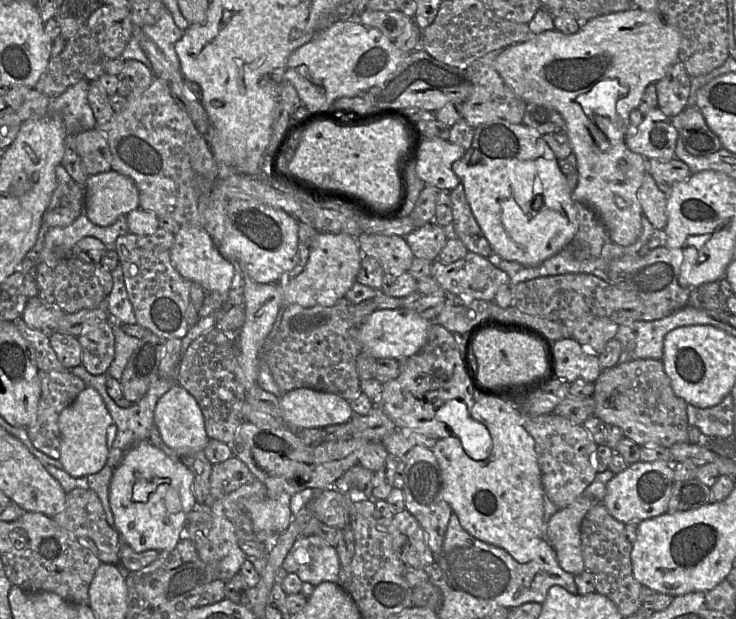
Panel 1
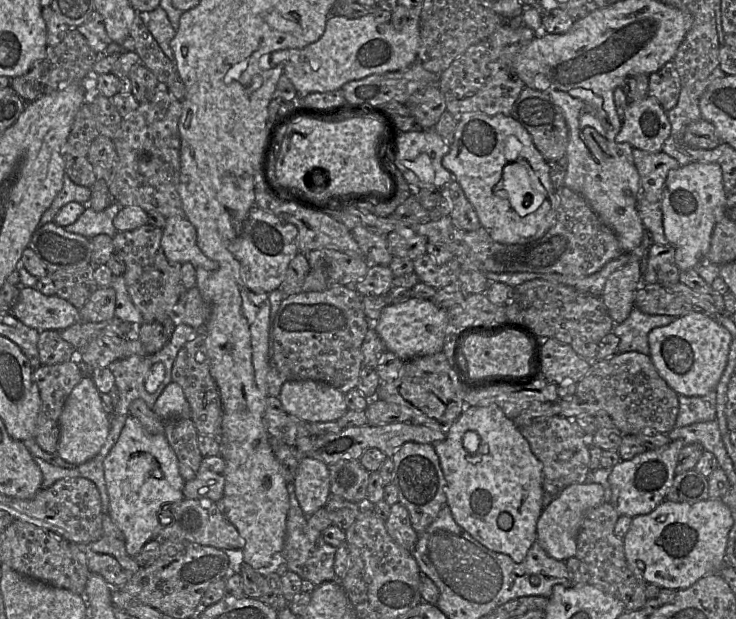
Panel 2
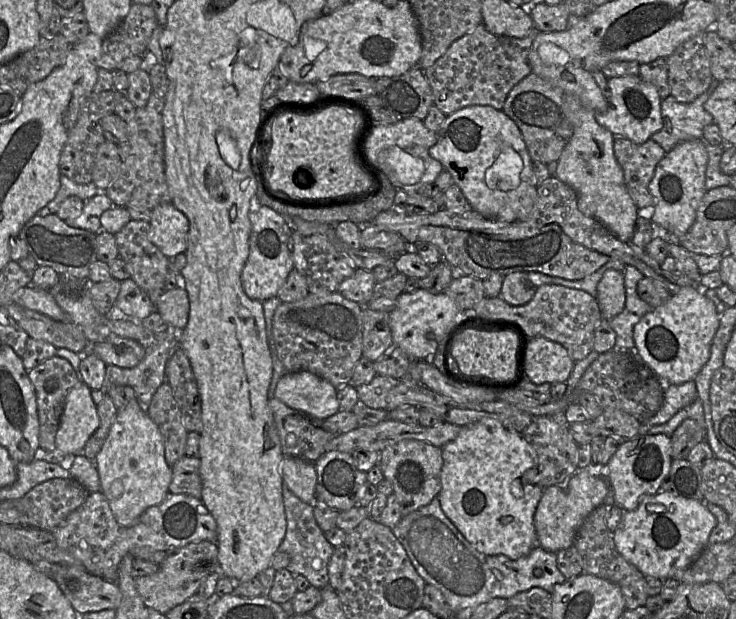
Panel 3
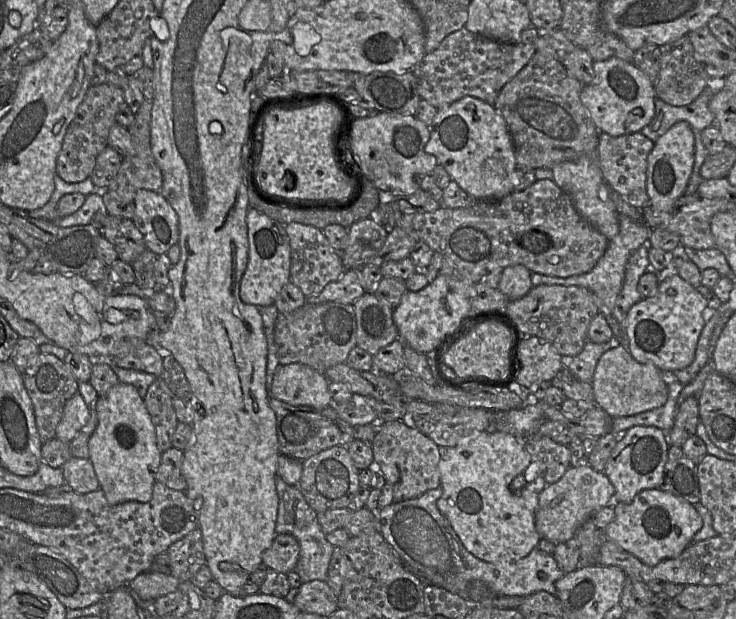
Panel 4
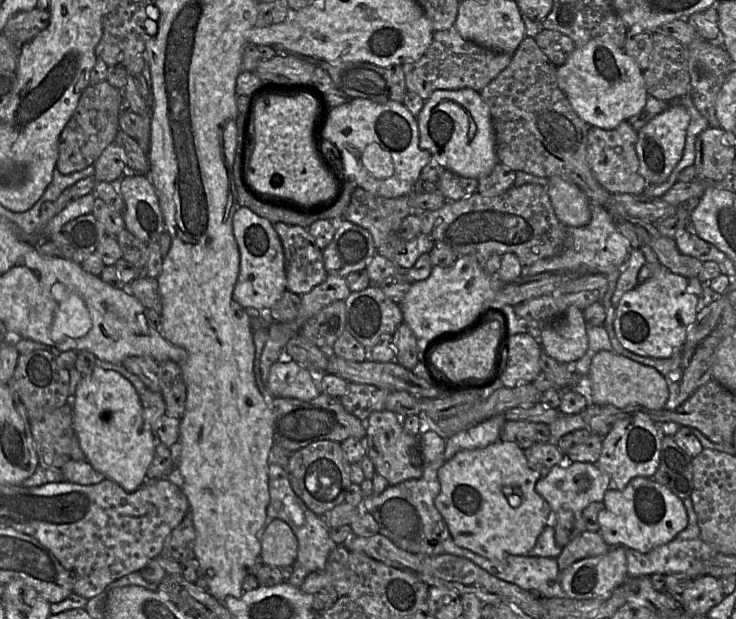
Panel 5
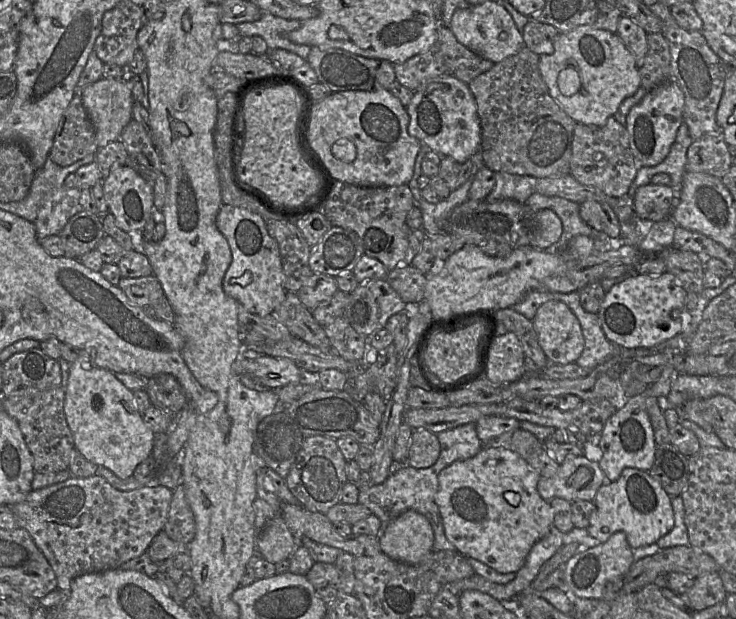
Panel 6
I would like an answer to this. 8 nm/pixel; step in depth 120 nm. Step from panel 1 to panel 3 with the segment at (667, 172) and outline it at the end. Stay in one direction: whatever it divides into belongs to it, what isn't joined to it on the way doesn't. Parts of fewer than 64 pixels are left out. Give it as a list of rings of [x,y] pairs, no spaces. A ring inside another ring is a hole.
[[[615,138],[614,155],[624,174],[624,183],[636,207],[655,206],[655,198],[649,190],[657,164],[666,151],[654,140],[636,144],[626,138]]]

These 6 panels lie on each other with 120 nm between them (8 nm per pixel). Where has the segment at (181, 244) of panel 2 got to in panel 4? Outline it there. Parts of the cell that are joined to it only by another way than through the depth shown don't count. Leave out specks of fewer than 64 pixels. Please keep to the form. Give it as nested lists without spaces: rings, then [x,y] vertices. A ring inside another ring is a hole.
[[[140,189],[133,203],[135,213],[132,221],[142,233],[147,249],[160,255],[178,244],[178,215],[160,192]]]

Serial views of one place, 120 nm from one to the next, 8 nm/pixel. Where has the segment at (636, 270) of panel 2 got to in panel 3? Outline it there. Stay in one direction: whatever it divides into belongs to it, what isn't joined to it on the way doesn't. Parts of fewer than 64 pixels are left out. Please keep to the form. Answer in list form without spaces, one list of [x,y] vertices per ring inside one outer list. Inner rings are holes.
[[[607,270],[597,285],[597,302],[603,319],[620,314],[626,301],[624,271]]]

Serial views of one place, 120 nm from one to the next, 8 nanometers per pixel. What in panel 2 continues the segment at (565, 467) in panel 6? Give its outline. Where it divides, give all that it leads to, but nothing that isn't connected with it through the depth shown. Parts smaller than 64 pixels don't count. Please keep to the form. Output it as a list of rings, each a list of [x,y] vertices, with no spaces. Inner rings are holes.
[[[598,483],[571,484],[543,509],[537,522],[537,541],[550,557],[565,562],[576,556],[577,535],[582,520],[587,511],[604,503],[604,492]]]

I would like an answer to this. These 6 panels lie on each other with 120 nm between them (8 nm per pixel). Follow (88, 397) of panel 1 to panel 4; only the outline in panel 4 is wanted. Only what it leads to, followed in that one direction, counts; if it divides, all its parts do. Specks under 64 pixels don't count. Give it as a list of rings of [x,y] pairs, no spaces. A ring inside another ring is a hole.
[[[77,392],[65,404],[63,416],[56,429],[56,437],[70,443],[90,419],[90,409]]]

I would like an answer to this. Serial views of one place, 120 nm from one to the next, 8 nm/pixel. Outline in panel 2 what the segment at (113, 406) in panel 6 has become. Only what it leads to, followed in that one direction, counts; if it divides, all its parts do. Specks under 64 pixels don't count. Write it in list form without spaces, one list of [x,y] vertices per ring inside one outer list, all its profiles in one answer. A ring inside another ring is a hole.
[[[130,415],[119,439],[104,460],[104,477],[109,496],[109,515],[123,533],[126,552],[134,557],[148,541],[157,539],[164,528],[159,522],[160,512],[168,510],[171,504],[185,499],[183,487],[186,481],[180,474],[177,456],[169,446],[164,433],[149,433],[136,417]]]

